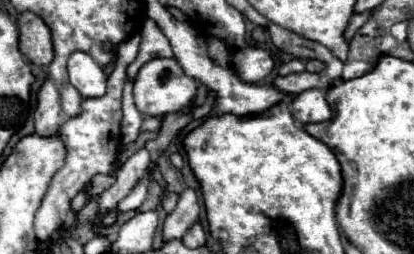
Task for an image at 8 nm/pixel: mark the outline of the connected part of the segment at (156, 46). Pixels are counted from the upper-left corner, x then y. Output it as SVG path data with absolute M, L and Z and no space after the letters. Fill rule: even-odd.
M147 20L145 36L141 38L141 46L139 46L139 54L127 66L127 80L133 80L145 62L149 62L153 58L169 58L171 54L173 54L173 50L171 50L171 44L167 42L165 34L155 26L155 22Z

